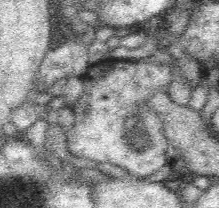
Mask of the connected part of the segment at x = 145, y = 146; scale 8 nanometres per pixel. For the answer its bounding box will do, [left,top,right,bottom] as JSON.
[66,59,173,179]

